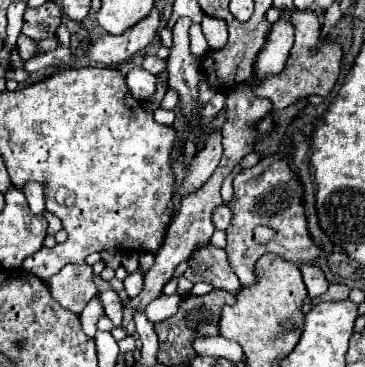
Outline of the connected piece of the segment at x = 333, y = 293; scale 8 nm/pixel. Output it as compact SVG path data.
M330 284L329 290L323 294L323 296L319 296L319 298L313 298L311 302L313 304L317 304L317 302L321 302L321 300L343 300L343 298L348 298L349 296L349 288L345 286L345 284Z

